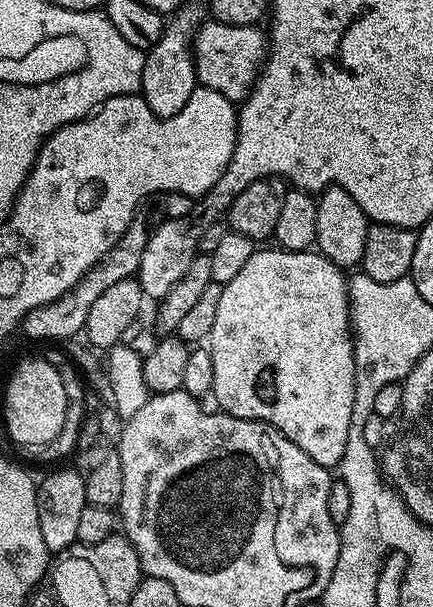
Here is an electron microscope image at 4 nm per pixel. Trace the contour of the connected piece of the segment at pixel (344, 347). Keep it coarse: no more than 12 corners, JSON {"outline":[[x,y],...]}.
{"outline":[[257,248],[224,285],[211,396],[339,466],[345,270]]}

